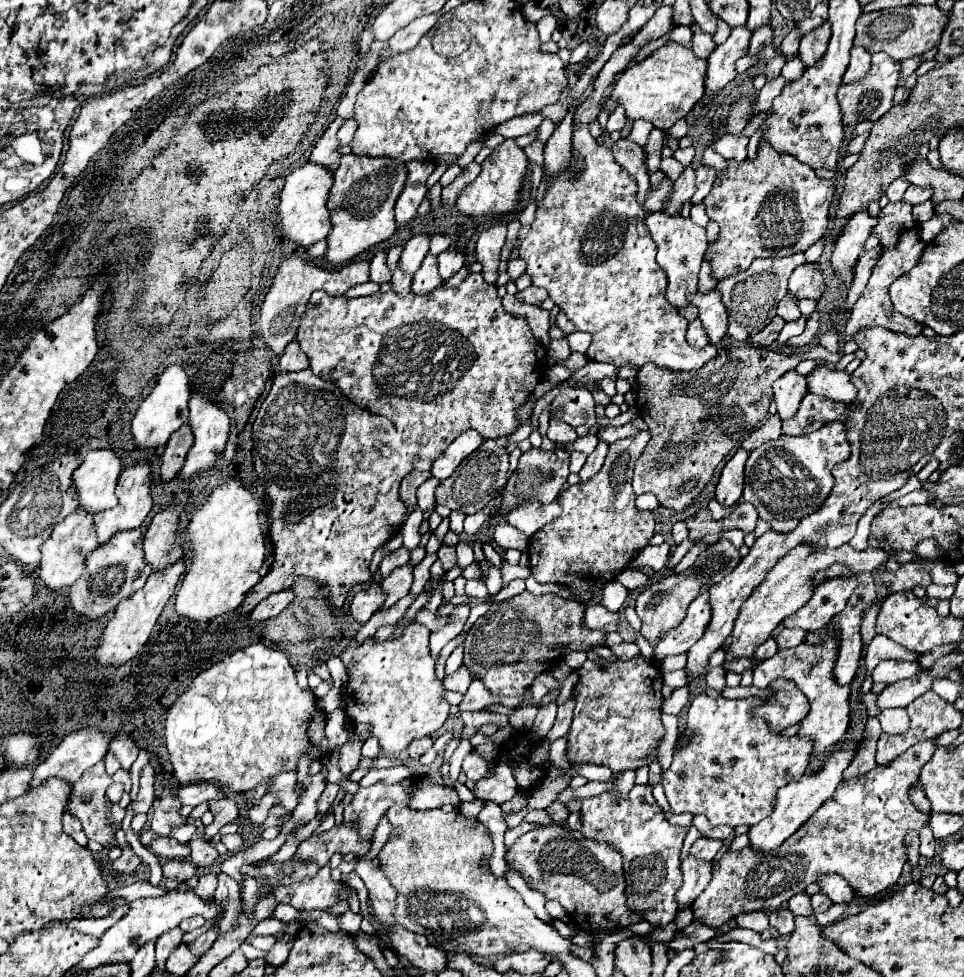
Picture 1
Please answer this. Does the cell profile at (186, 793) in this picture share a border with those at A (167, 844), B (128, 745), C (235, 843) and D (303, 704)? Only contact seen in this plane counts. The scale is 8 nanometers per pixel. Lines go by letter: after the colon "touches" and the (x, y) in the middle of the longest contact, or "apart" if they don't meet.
A: apart
B: apart
C: apart
D: touches (206, 782)

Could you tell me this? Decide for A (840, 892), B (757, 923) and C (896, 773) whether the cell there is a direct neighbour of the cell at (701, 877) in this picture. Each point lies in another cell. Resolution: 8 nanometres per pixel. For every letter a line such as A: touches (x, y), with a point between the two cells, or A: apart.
A: apart
B: apart
C: touches (704, 888)

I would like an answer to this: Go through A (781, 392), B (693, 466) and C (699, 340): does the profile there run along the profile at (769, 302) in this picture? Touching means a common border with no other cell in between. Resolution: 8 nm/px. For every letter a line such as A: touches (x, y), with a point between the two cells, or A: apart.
A: apart
B: touches (739, 341)
C: apart

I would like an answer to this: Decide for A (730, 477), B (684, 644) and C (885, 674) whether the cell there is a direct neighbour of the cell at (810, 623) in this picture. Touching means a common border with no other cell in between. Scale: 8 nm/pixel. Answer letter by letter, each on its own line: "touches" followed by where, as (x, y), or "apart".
A: apart
B: apart
C: apart

